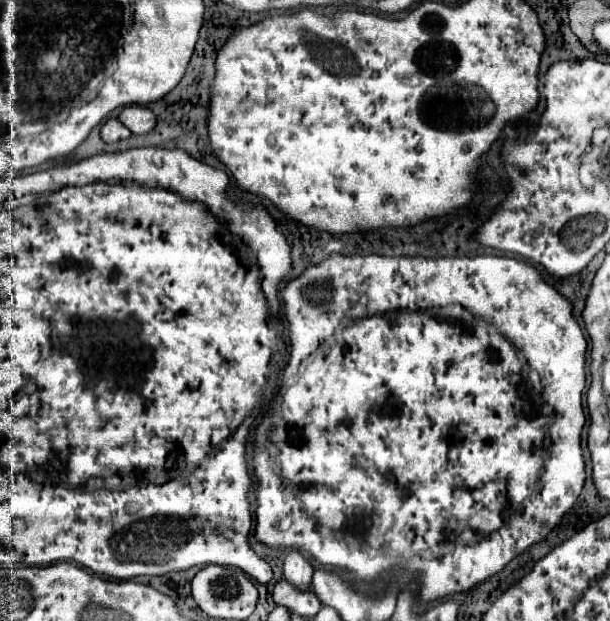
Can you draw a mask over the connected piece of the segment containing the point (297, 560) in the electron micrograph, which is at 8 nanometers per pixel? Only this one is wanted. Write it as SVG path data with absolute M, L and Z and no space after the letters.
M293 549L285 557L285 575L283 577L291 585L295 585L297 589L309 589L311 587L311 575L313 575L311 563L297 549Z

